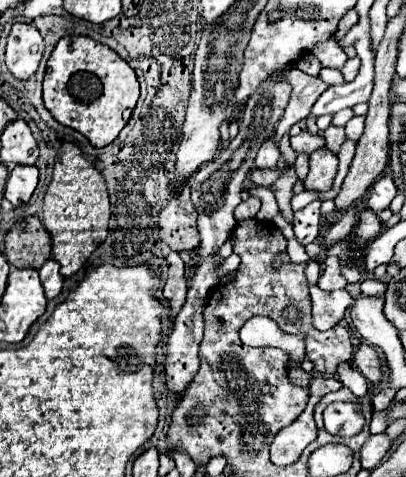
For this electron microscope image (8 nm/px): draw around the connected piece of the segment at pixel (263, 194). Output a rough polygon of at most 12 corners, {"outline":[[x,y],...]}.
{"outline":[[257,186],[248,189],[261,199],[257,220],[271,221],[279,213],[272,189]]}

